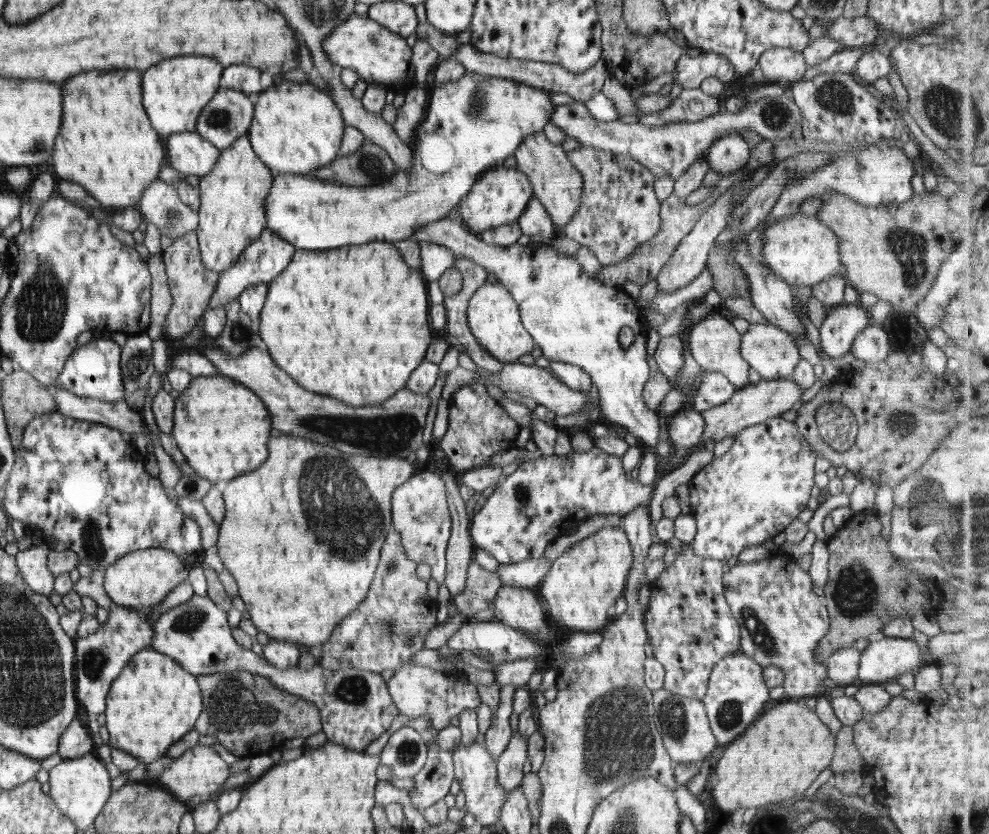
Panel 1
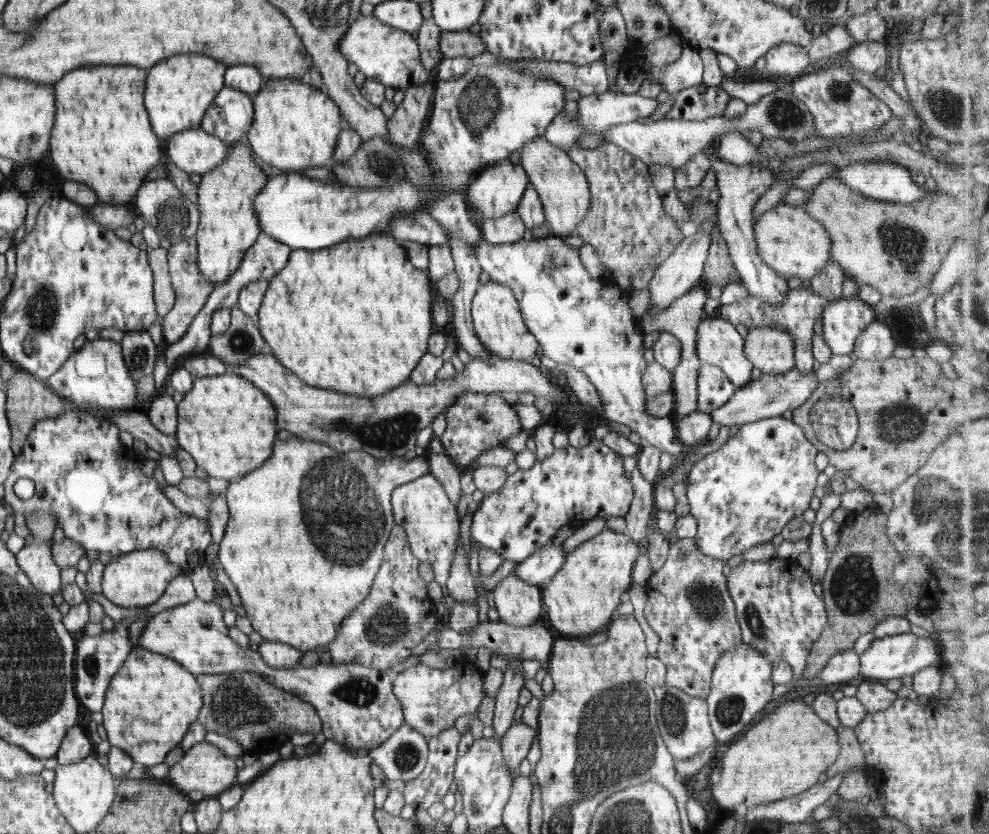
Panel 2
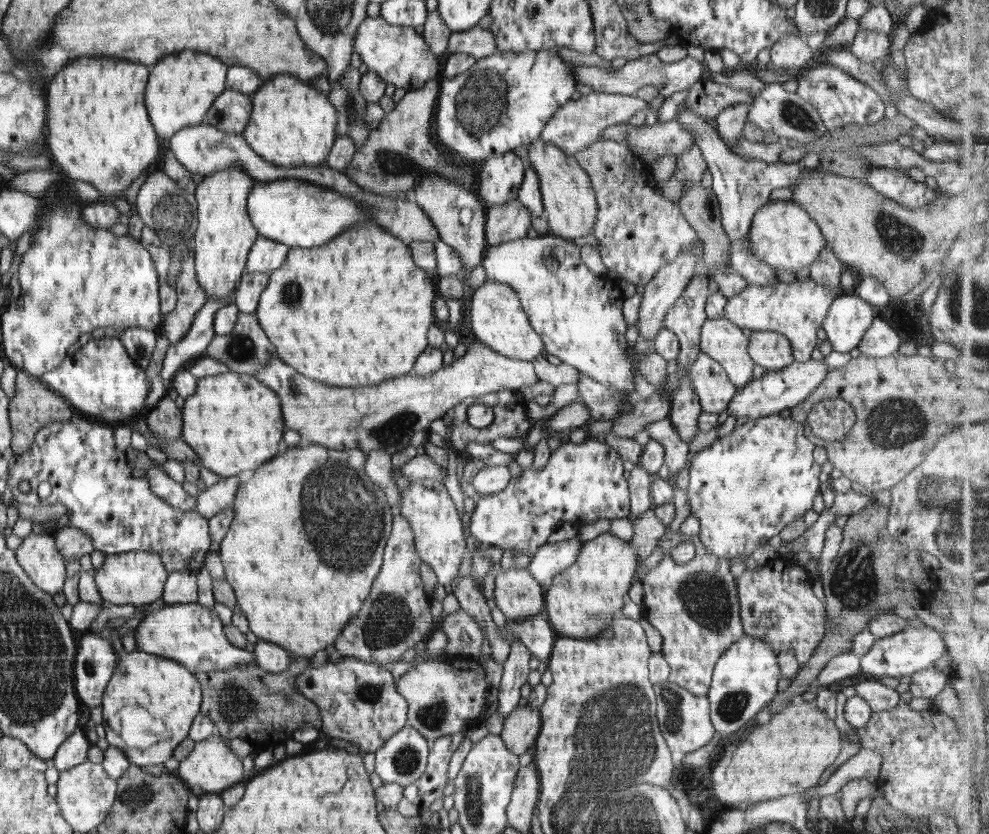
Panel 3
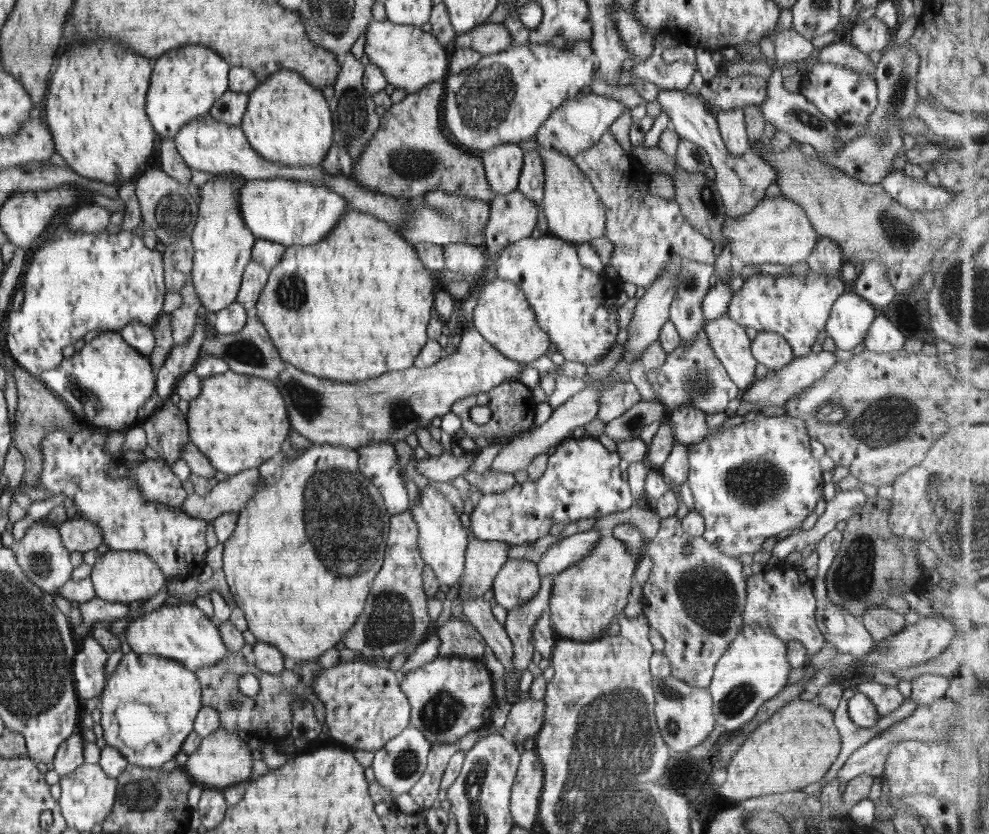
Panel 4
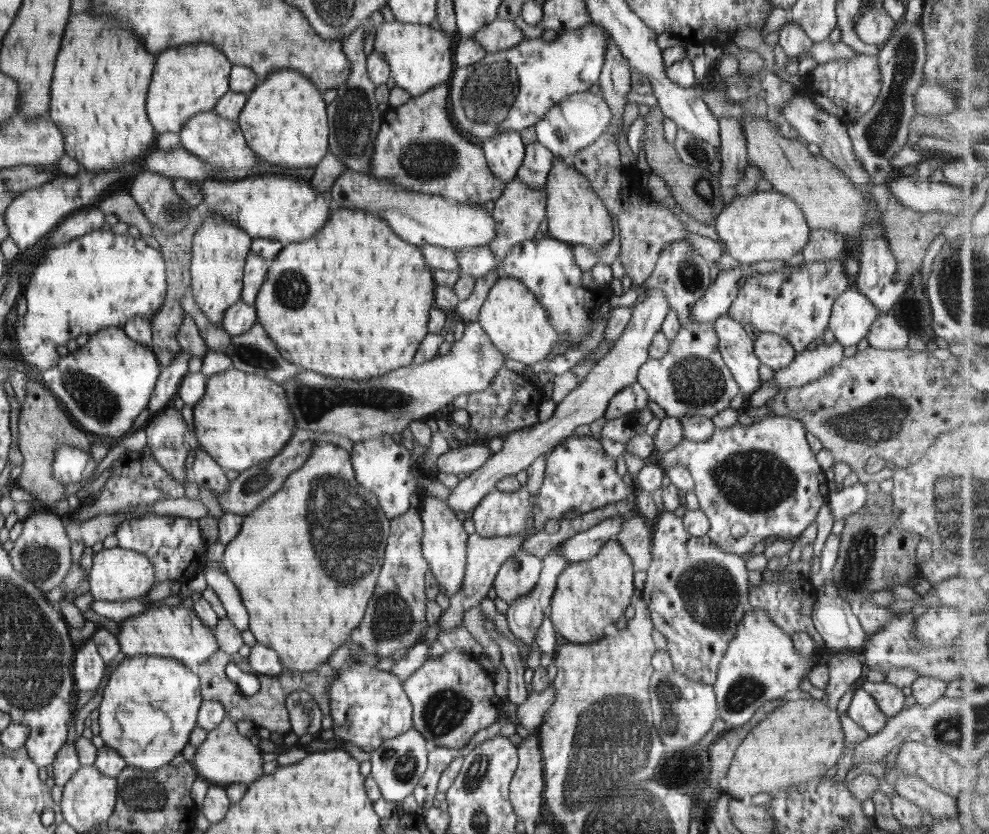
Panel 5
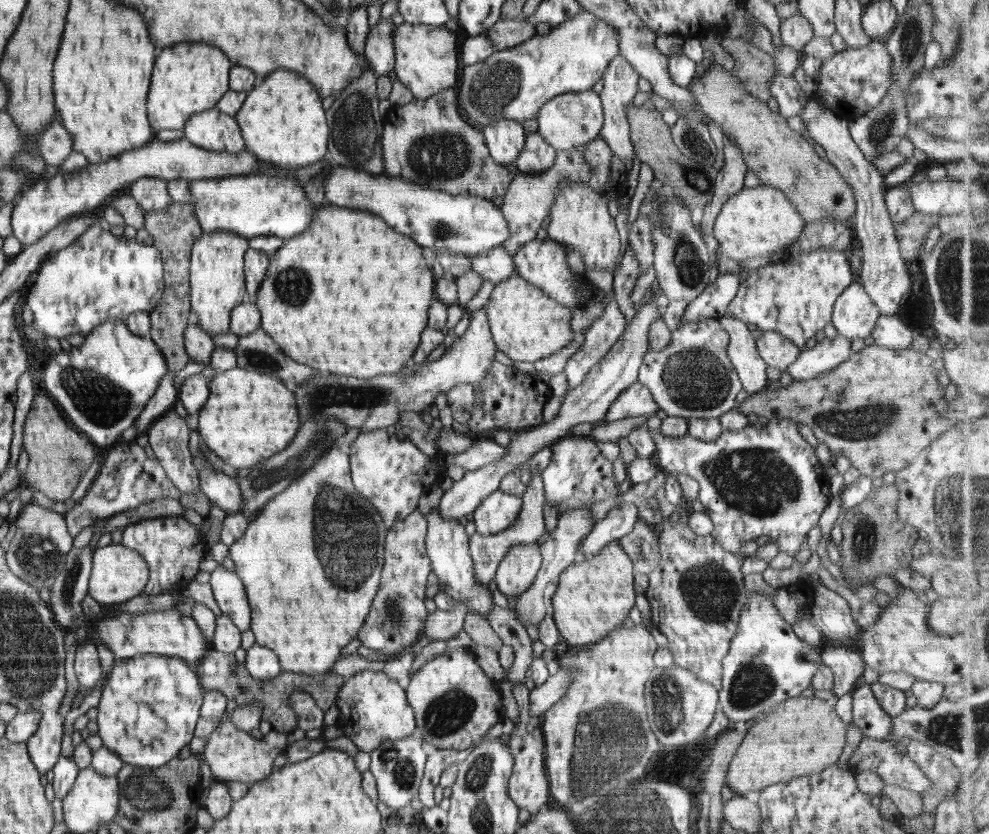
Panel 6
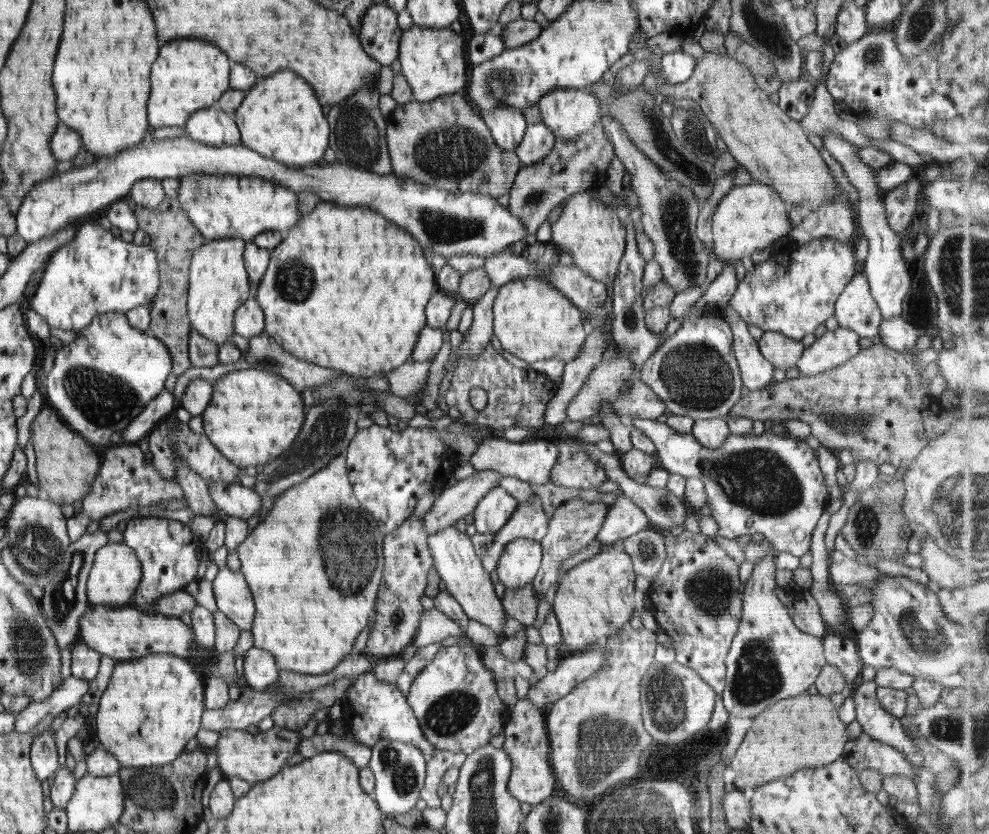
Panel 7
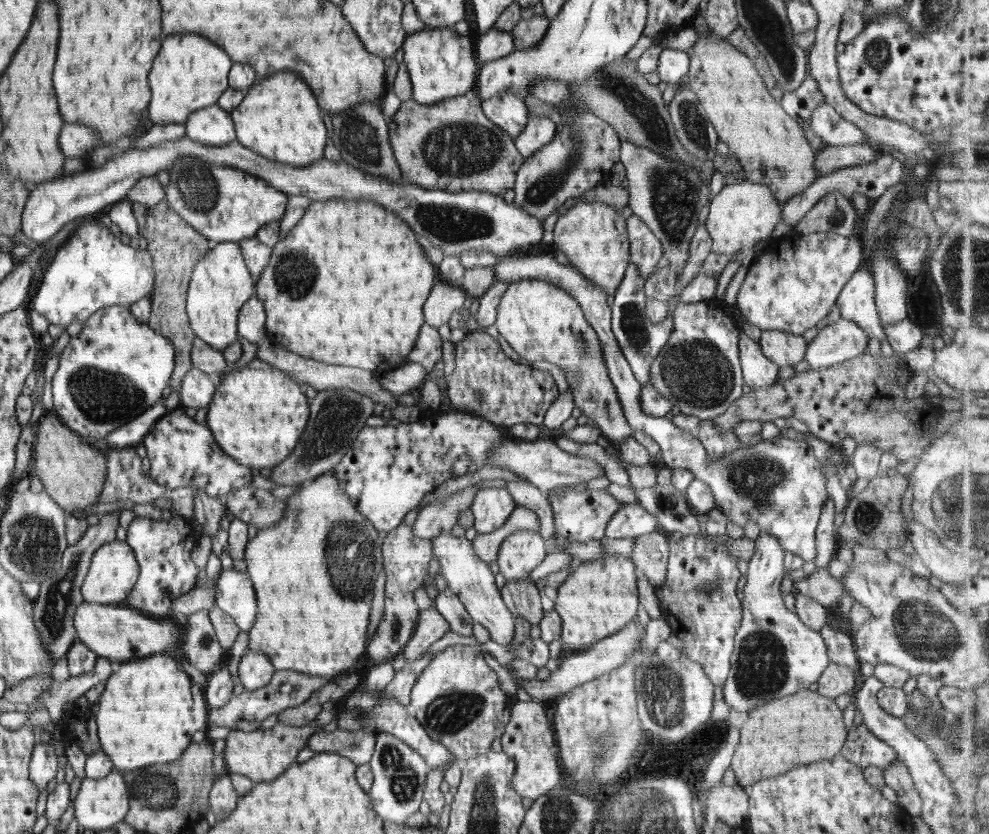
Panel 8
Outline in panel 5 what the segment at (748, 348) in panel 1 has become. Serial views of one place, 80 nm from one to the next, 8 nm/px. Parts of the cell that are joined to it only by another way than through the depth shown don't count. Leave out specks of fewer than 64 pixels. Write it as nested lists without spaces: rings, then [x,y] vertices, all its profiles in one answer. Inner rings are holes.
[[[760,333],[753,342],[753,351],[762,364],[774,371],[788,366],[797,353],[788,340],[774,333]]]

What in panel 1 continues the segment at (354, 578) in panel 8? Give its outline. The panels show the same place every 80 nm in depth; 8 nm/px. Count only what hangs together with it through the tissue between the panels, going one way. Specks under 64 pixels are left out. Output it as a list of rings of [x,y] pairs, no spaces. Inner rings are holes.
[[[282,434],[278,438],[274,437],[270,442],[267,442],[268,447],[268,458],[262,463],[262,466],[259,466],[256,470],[250,471],[249,473],[244,473],[243,475],[237,476],[232,480],[229,480],[228,485],[223,491],[223,499],[225,502],[225,513],[222,522],[219,524],[219,537],[217,540],[217,549],[220,560],[223,562],[226,570],[230,572],[232,578],[236,580],[236,584],[238,585],[238,593],[240,598],[244,601],[246,605],[246,614],[245,617],[248,618],[256,628],[258,628],[259,632],[263,632],[271,639],[271,641],[288,641],[289,643],[297,642],[298,644],[302,644],[304,646],[316,646],[316,644],[324,644],[324,642],[328,642],[330,636],[332,636],[332,632],[336,629],[336,626],[343,620],[343,618],[348,617],[359,605],[364,598],[368,595],[369,586],[371,585],[373,576],[375,575],[375,570],[378,566],[378,561],[380,560],[380,551],[387,537],[387,534],[392,530],[392,521],[391,521],[391,496],[394,490],[398,488],[398,486],[404,484],[412,475],[419,472],[420,468],[417,464],[410,464],[406,459],[402,458],[386,458],[381,459],[372,456],[362,456],[360,454],[348,454],[345,452],[340,452],[340,450],[336,450],[332,448],[329,444],[318,444],[313,440],[304,439],[302,437],[292,437],[291,435]]]

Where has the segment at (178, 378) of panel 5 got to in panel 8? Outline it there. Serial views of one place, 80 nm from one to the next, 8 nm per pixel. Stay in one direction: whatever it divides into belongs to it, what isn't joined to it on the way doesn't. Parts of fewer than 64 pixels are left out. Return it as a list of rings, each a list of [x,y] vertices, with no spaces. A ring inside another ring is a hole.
[[[160,398],[156,404],[152,404],[142,415],[132,419],[127,425],[113,430],[105,438],[110,449],[124,449],[140,444],[151,428],[170,410],[164,405],[164,398]]]

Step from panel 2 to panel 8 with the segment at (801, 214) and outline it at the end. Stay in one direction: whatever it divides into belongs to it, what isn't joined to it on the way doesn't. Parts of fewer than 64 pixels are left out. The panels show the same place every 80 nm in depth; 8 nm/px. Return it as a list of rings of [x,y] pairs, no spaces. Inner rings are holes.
[[[744,180],[735,184],[724,185],[719,194],[714,196],[705,220],[706,228],[712,241],[712,252],[732,258],[741,251],[751,254],[760,240],[771,240],[772,230],[780,222],[780,203],[764,184],[753,184]]]

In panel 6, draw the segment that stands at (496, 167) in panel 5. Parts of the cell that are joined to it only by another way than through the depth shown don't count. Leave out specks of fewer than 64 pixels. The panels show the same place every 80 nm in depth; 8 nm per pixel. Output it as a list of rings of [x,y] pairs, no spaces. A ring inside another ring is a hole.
[[[494,120],[484,129],[484,141],[496,165],[514,164],[524,149],[525,138],[523,124],[514,120]]]

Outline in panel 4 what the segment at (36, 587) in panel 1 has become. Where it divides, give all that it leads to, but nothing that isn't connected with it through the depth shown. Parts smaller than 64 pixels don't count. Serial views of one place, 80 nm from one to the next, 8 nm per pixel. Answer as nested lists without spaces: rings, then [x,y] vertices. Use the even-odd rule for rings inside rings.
[[[36,522],[26,532],[25,535],[11,546],[15,550],[16,558],[19,565],[22,567],[24,574],[36,586],[39,586],[43,591],[48,591],[49,594],[58,594],[59,588],[64,586],[71,578],[74,567],[70,563],[70,553],[62,544],[58,526],[47,525],[46,523]]]

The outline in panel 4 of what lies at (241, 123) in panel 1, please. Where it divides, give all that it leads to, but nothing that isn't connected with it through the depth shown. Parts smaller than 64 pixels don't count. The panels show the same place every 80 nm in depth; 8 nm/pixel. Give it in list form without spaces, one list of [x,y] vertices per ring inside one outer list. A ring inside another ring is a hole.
[[[226,91],[209,110],[210,117],[232,126],[240,126],[248,106],[249,93]]]

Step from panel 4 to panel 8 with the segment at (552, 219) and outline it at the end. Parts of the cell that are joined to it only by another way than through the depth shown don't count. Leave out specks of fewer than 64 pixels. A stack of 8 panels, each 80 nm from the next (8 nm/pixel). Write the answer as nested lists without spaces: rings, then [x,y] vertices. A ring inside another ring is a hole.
[[[578,202],[558,217],[552,234],[555,251],[562,252],[570,265],[605,290],[610,298],[614,297],[631,261],[625,219],[602,202]]]

